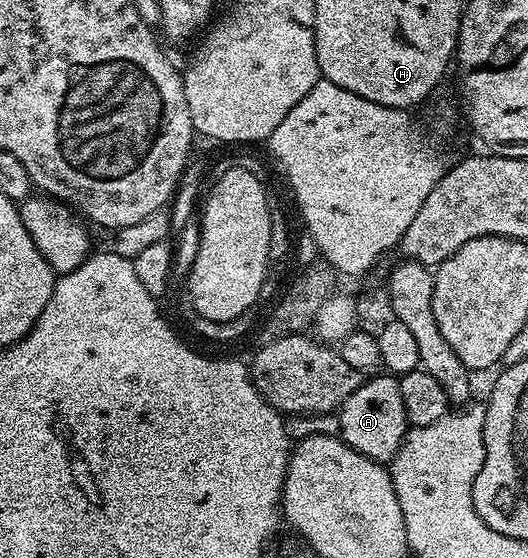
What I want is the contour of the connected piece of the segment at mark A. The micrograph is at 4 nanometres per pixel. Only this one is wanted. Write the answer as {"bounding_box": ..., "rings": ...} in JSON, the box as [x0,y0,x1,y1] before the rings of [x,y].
{"bounding_box":[337,373,409,465],"rings":[[[390,373],[379,374],[364,378],[363,384],[343,402],[343,406],[337,412],[337,431],[357,453],[387,465],[399,452],[409,424],[405,405],[401,401],[398,378]]]}

